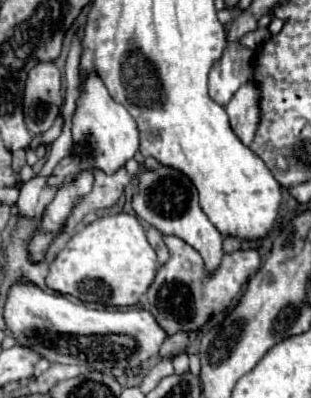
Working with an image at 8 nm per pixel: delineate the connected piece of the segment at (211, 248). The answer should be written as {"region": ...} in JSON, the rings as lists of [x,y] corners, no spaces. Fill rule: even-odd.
{"region":[[[160,166],[158,170],[146,170],[138,178],[140,178],[140,184],[138,184],[140,190],[132,200],[134,212],[142,220],[146,220],[148,224],[158,228],[162,234],[178,236],[186,244],[190,244],[204,258],[204,268],[208,270],[208,274],[212,274],[224,256],[222,236],[212,226],[208,216],[202,212],[202,208],[198,204],[198,194],[196,194],[196,188],[192,186],[192,182],[182,172],[168,168],[168,166]]]}

